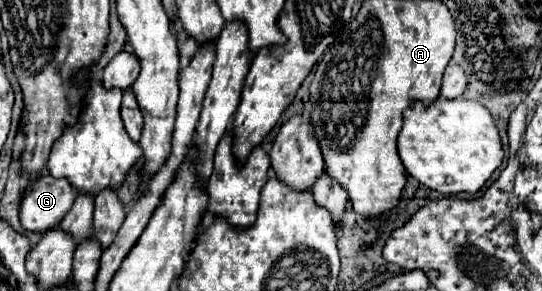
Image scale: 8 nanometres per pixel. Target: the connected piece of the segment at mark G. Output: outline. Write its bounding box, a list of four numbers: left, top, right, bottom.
[21,176,77,232]

